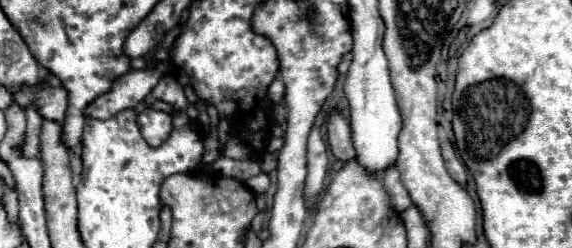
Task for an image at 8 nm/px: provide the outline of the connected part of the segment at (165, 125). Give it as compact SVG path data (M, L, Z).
M143 110L139 114L139 128L147 144L159 146L171 134L171 116L155 110Z

